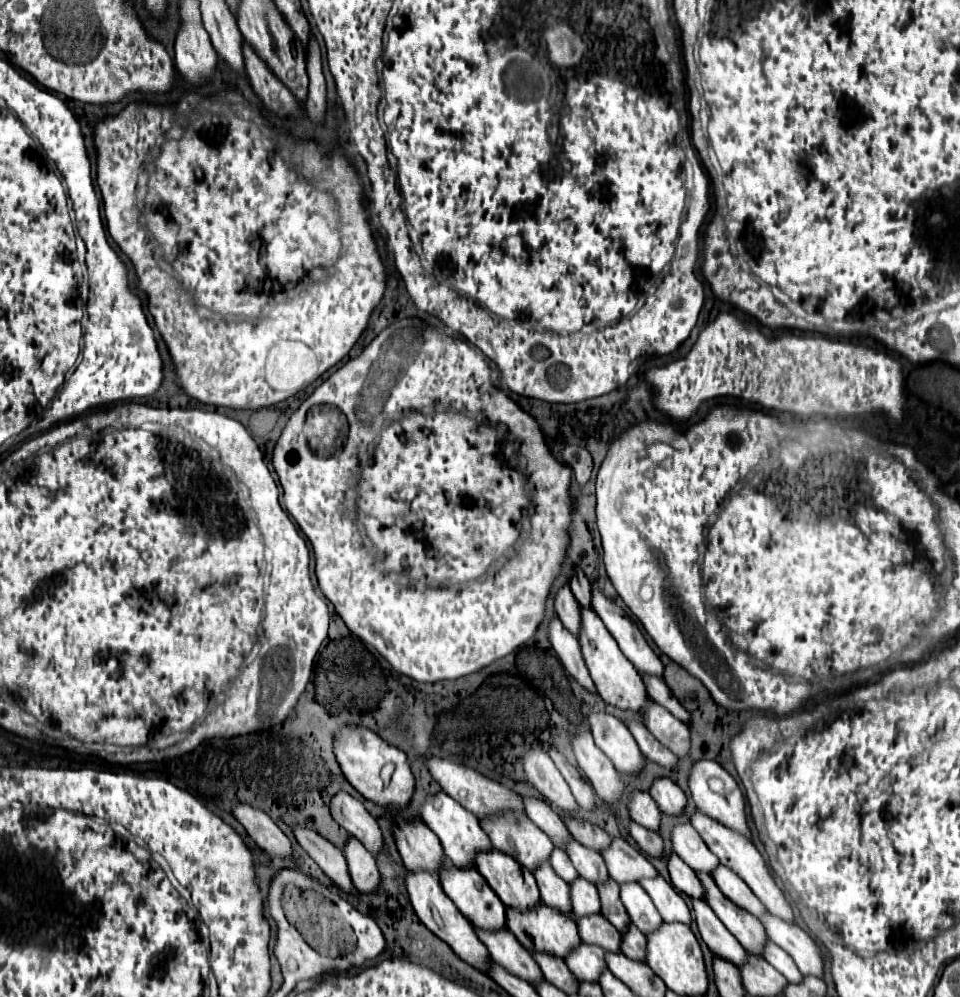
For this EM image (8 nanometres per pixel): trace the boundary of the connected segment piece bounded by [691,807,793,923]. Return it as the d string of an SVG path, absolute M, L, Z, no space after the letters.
M695 807L695 811L693 811L693 815L691 815L691 825L699 831L699 835L703 837L703 841L707 843L707 847L719 857L719 861L721 861L723 865L727 865L731 871L735 871L735 873L749 885L749 889L751 889L751 891L757 895L757 899L767 907L767 911L771 911L773 915L779 915L781 919L787 919L789 923L793 923L793 911L791 911L787 899L783 897L783 891L775 885L775 881L773 881L773 877L771 877L771 873L769 873L769 869L767 869L767 865L765 865L761 853L757 851L757 847L755 847L745 835L733 831L731 827L725 827L723 823L715 821L715 819L711 819L709 815L705 815L705 813L703 813L701 809L697 809L697 807Z

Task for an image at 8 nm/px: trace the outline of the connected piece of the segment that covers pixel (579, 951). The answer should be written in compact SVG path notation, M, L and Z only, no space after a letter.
M579 943L565 955L565 965L579 981L597 981L599 971L605 967L605 951L595 945Z

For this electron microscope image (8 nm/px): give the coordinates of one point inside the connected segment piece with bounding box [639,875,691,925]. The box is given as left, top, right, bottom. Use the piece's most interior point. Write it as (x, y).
(671, 907)

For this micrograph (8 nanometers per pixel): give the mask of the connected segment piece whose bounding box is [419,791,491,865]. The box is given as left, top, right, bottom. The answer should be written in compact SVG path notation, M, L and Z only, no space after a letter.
M439 791L437 795L427 795L425 801L421 803L419 813L421 813L421 819L425 821L425 825L439 837L445 857L451 859L453 863L471 863L473 865L473 859L479 851L491 849L491 841L487 839L485 831L479 827L479 819L473 813L469 813L467 809L463 809L447 793Z

